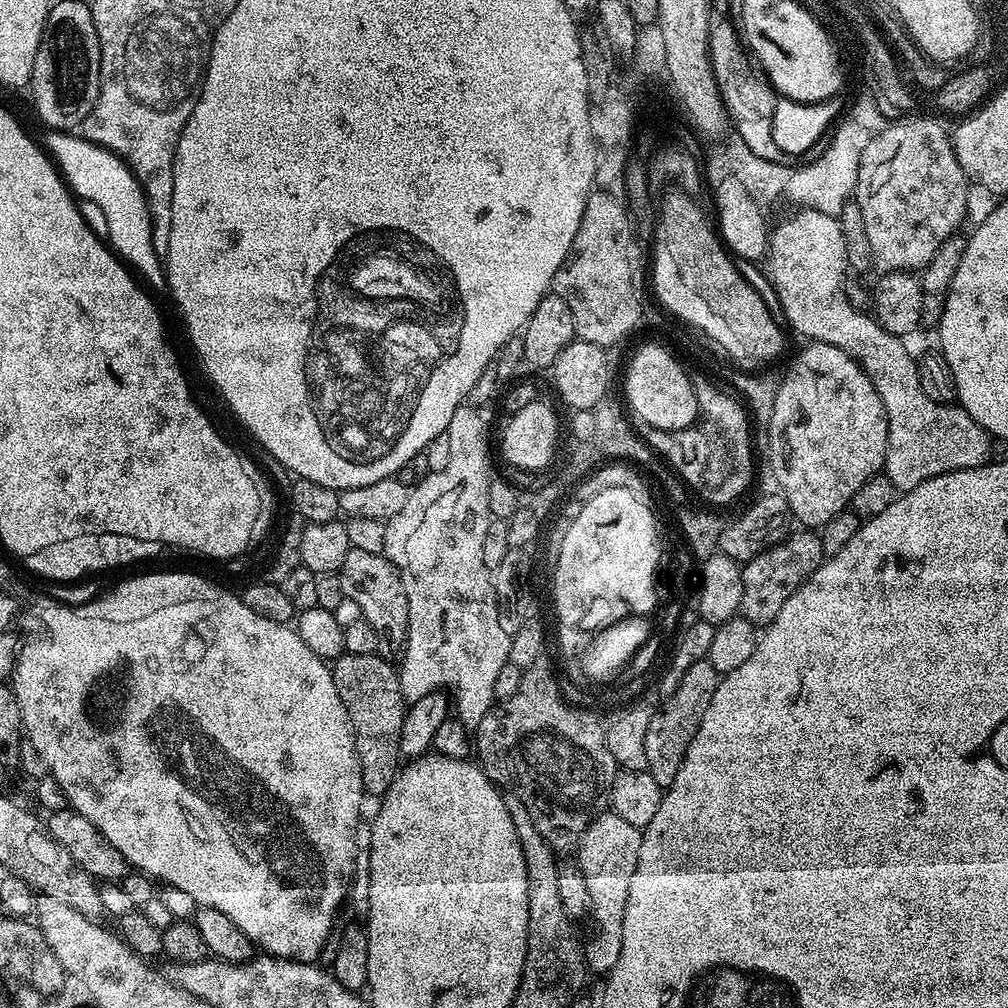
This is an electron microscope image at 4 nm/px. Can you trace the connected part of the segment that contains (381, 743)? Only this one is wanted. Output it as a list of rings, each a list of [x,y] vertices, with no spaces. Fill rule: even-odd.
[[[350,654],[344,655],[331,665],[334,686],[338,686],[338,694],[348,711],[348,720],[352,724],[352,733],[356,739],[356,753],[360,759],[362,770],[362,786],[369,797],[383,797],[384,791],[392,784],[396,773],[402,767],[402,757],[399,750],[399,740],[402,738],[402,724],[406,711],[406,701],[400,689],[400,673],[395,667],[387,664],[380,654]]]

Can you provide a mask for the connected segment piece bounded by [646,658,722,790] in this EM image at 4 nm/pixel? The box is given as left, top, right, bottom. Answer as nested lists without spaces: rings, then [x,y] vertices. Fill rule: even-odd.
[[[708,659],[694,662],[686,674],[682,674],[682,682],[674,690],[674,694],[663,697],[650,718],[650,726],[646,726],[646,770],[658,782],[658,786],[668,789],[678,774],[678,766],[686,758],[686,750],[690,742],[694,742],[694,734],[698,734],[698,726],[702,726],[702,714],[706,714],[706,706],[710,706],[710,698],[718,686],[722,673],[714,670]]]

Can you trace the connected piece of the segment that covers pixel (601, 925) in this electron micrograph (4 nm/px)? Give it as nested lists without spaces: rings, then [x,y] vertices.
[[[611,810],[601,812],[582,834],[578,867],[586,882],[586,894],[590,894],[590,921],[596,927],[592,941],[583,945],[584,962],[589,973],[612,972],[618,962],[618,954],[622,954],[622,922],[626,914],[626,898],[630,898],[630,878],[634,878],[634,866],[638,866],[641,846],[641,829],[630,826],[626,818]]]

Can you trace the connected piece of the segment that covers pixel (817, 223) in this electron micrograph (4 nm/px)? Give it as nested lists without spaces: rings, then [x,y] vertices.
[[[813,208],[796,210],[793,216],[788,216],[777,228],[770,232],[770,243],[766,253],[768,260],[768,276],[776,287],[776,296],[780,299],[780,308],[784,311],[783,319],[788,319],[787,327],[801,332],[808,342],[838,346],[851,360],[860,363],[860,368],[870,378],[874,390],[884,407],[888,419],[888,449],[882,469],[883,475],[888,477],[901,493],[908,492],[914,486],[922,486],[930,478],[938,478],[947,472],[957,472],[967,468],[977,468],[989,463],[992,456],[992,440],[988,432],[965,408],[955,403],[939,404],[934,402],[922,390],[922,382],[918,378],[916,369],[918,360],[908,353],[903,339],[890,334],[868,312],[860,312],[848,301],[844,292],[846,275],[850,272],[847,260],[846,238],[840,228],[839,219],[830,214],[822,214]]]

